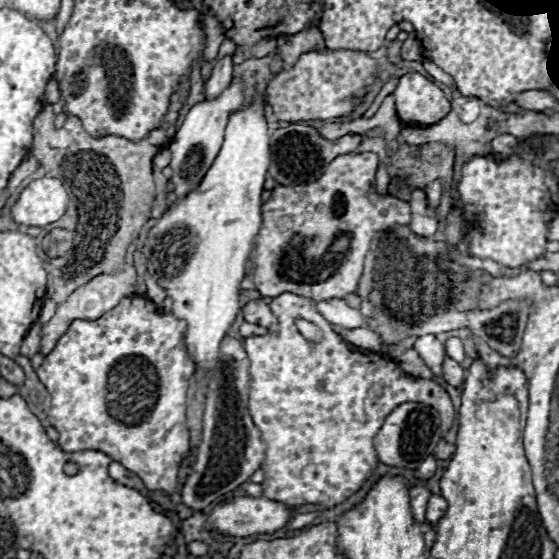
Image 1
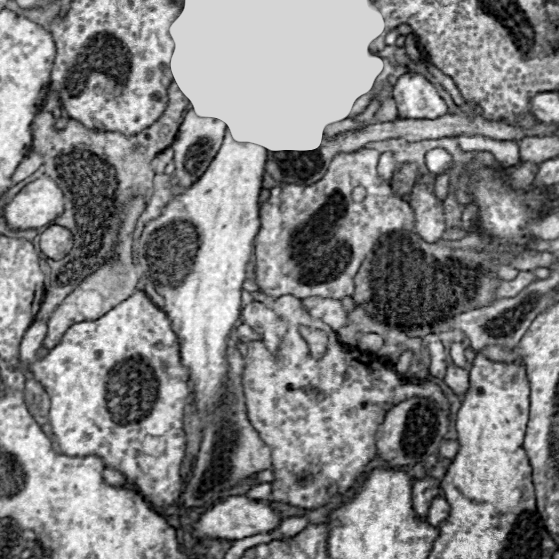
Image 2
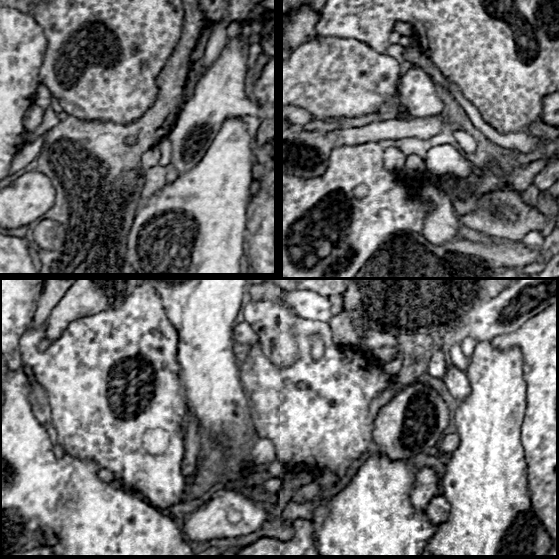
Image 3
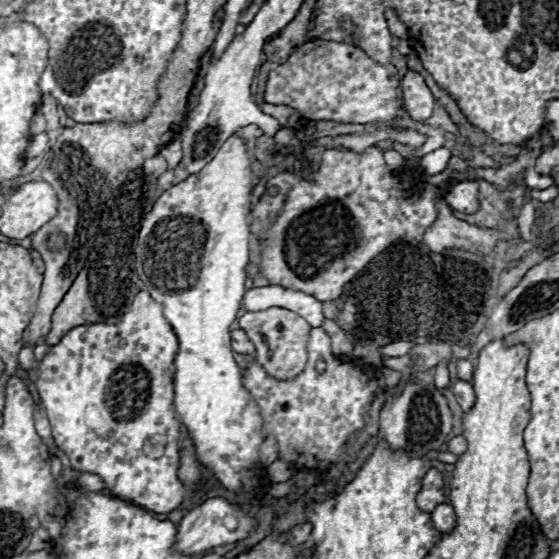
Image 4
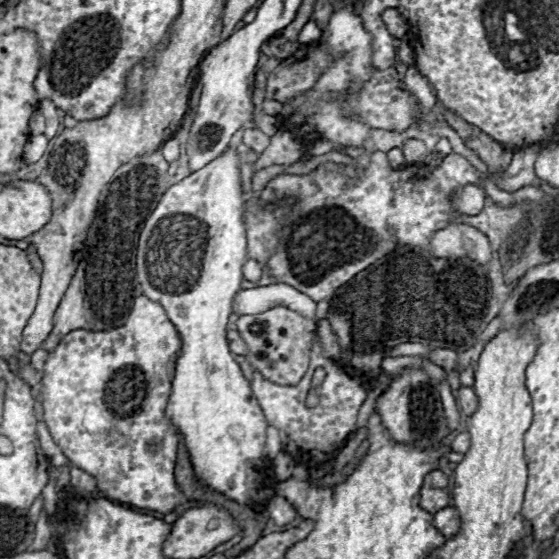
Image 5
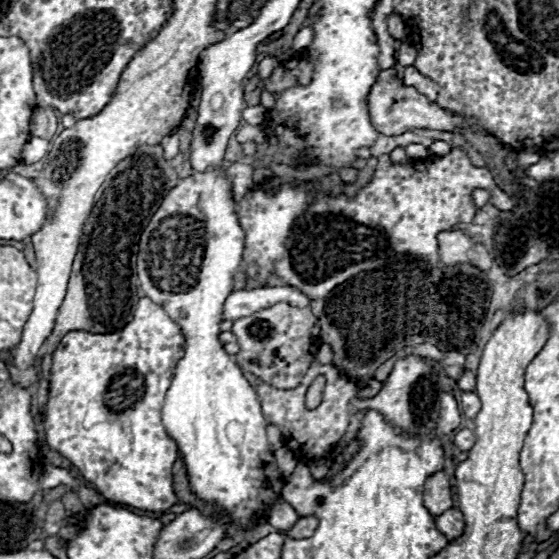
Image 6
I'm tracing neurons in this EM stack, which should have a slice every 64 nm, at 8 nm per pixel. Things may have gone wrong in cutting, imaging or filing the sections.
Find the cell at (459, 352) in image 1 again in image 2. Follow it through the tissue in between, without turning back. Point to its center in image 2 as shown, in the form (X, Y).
(457, 350)

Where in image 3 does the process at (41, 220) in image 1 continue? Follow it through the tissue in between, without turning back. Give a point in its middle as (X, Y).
(33, 195)

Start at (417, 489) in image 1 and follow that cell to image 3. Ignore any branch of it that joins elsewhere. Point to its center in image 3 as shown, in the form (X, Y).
(427, 484)

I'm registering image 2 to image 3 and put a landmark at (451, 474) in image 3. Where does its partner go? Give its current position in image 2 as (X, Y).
(454, 478)

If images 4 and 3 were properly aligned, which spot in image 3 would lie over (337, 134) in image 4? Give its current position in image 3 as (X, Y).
(340, 131)

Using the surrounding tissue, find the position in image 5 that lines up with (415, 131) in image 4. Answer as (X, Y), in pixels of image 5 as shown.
(415, 131)

